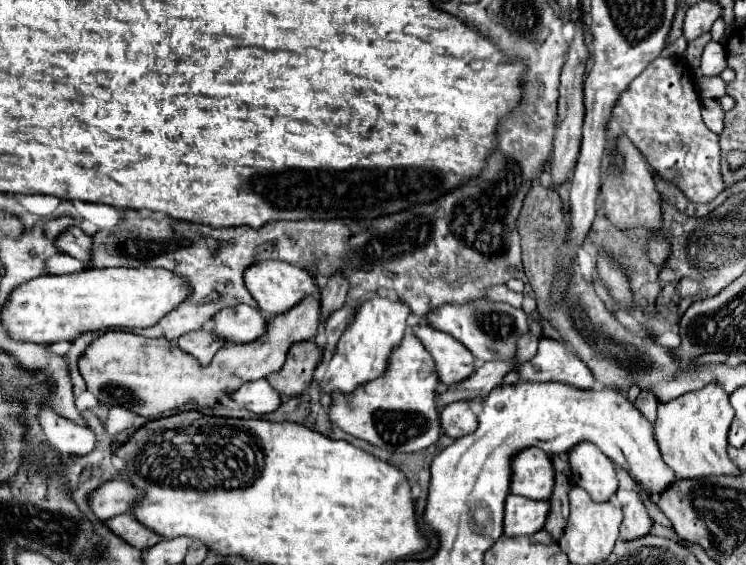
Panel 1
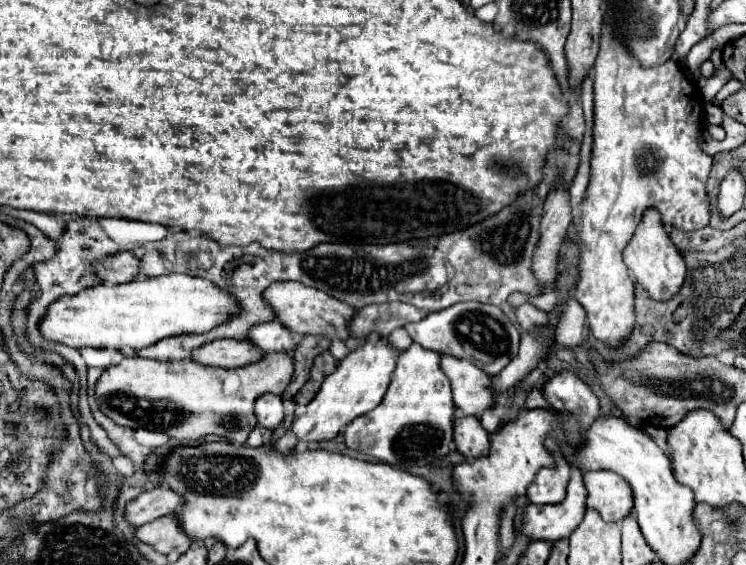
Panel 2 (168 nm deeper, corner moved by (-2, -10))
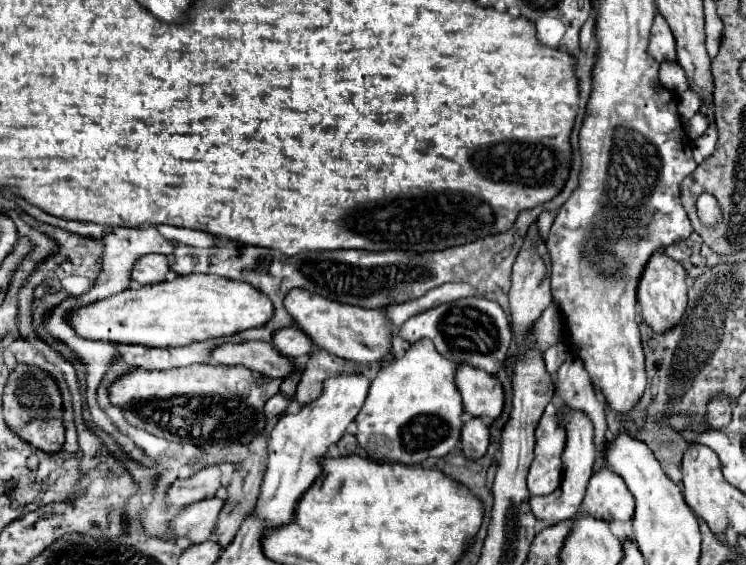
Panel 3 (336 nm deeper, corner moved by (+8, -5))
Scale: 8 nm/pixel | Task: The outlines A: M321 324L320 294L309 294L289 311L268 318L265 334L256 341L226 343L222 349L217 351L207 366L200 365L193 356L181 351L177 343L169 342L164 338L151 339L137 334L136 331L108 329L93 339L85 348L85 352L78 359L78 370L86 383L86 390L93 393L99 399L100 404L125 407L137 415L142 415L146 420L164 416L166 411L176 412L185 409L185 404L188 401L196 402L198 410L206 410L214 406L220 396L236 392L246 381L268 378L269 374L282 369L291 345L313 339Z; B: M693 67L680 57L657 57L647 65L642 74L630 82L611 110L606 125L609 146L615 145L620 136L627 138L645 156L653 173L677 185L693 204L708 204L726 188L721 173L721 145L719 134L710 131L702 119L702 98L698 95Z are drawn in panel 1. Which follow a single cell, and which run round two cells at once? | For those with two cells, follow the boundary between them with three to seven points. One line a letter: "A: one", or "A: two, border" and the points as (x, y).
A: one
B: one

